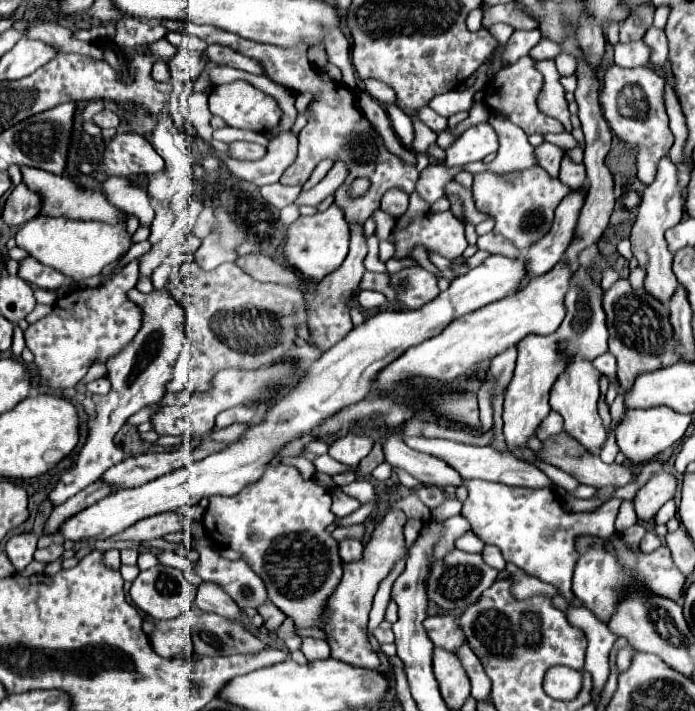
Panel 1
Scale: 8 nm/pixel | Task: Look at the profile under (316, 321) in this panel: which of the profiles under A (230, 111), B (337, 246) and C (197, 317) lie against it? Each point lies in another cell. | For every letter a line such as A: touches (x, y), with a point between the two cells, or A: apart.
A: apart
B: touches (341, 263)
C: touches (305, 307)

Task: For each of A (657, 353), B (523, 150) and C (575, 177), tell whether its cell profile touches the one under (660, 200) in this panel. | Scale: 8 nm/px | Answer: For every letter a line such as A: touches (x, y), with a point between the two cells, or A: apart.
A: touches (653, 295)
B: apart
C: apart

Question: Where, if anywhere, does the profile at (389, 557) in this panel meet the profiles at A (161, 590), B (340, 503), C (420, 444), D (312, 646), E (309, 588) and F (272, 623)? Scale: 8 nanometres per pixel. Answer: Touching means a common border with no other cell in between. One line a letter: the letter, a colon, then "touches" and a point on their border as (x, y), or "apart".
A: apart
B: apart
C: apart
D: touches (329, 647)
E: touches (330, 594)
F: apart

